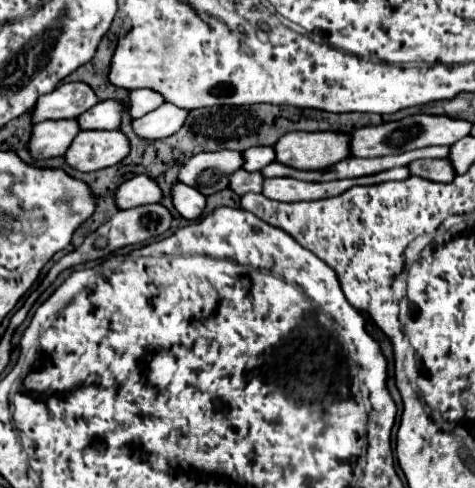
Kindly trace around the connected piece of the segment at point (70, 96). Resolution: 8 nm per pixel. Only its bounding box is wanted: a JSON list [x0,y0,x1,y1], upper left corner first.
[33,83,97,123]

